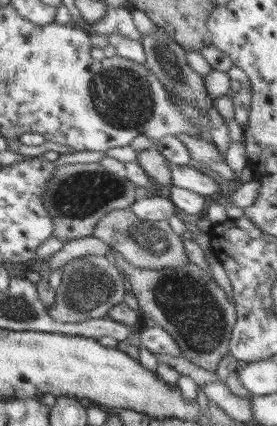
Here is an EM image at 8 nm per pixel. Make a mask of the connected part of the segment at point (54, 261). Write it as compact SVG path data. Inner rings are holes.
M92 235L84 238L67 240L67 242L64 242L62 245L62 248L58 252L53 253L46 261L53 272L60 269L60 267L64 267L65 264L72 261L72 259L84 255L98 254L105 256L108 252L111 252L110 247Z

